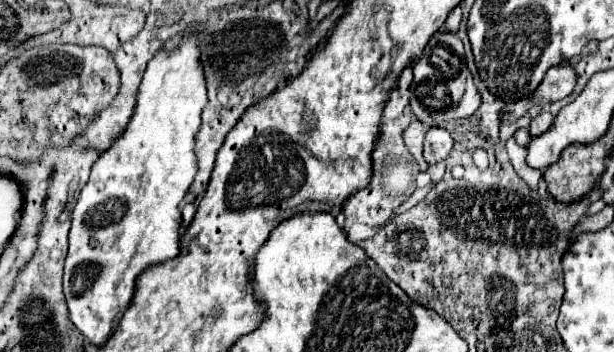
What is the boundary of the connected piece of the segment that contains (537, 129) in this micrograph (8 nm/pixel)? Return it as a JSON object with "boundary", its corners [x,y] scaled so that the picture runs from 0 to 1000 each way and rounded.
{"boundary":[[[883,310],[883,315],[879,315],[879,327],[863,349],[863,384],[866,384],[866,389],[883,384],[883,378],[899,355],[899,344],[902,344],[899,321],[896,321],[893,310]]]}

